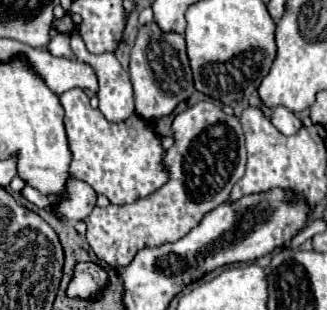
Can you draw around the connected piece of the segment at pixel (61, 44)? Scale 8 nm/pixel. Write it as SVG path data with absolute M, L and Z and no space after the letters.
M60 33L56 35L50 45L48 51L56 57L64 57L64 59L74 59L74 53L70 49L70 33Z

